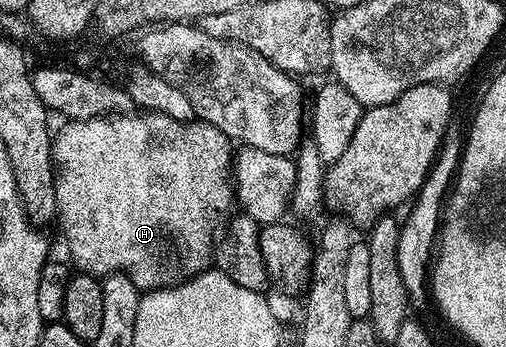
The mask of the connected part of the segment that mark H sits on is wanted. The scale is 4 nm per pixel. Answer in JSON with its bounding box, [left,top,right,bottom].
[52,111,236,291]

